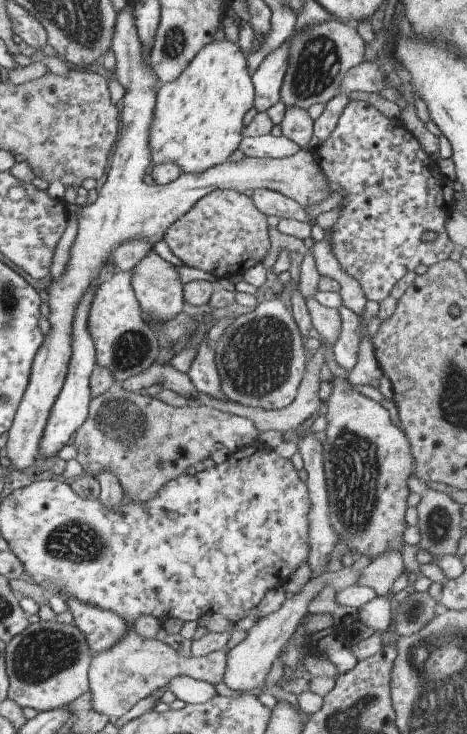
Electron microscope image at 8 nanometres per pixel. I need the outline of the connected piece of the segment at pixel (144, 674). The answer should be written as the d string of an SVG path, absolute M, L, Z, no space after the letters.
M123 620L127 624L127 634L111 648L93 654L90 660L87 680L91 692L91 708L99 714L121 718L141 700L158 688L163 688L175 676L189 676L206 683L217 684L223 680L225 672L224 651L210 652L199 658L185 658L174 648L165 646L163 642L149 640L139 636L133 622Z

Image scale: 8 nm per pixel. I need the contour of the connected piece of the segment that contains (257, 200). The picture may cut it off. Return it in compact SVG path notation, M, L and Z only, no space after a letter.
M257 188L253 190L251 200L255 208L265 216L289 218L289 220L311 224L307 220L308 214L297 202L293 202L293 200L289 200L289 198L285 198L282 194L271 189Z

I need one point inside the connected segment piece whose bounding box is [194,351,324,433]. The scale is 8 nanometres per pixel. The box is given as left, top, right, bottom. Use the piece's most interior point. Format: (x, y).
(306, 403)

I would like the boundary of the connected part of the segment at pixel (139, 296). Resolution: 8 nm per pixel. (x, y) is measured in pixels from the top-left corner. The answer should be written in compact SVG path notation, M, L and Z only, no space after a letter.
M149 248L147 256L143 256L130 271L131 290L139 304L140 314L147 320L155 320L155 324L161 324L184 310L186 304L182 300L182 284L175 266L155 254L153 248Z

